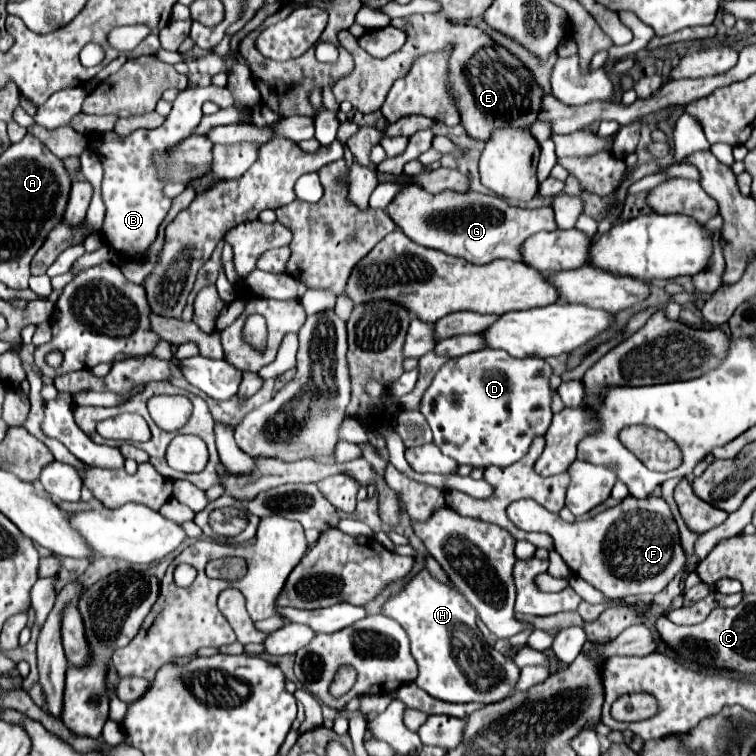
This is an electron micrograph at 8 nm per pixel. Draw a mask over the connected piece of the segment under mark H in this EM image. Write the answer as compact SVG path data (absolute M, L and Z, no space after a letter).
M422 569L398 595L384 605L384 615L402 625L410 637L412 657L420 667L416 685L448 703L498 703L514 693L520 679L516 663L494 651L476 627L476 613L456 589Z

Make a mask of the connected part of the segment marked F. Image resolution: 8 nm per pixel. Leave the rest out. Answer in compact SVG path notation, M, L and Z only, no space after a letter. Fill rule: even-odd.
M628 495L616 507L576 523L562 521L532 499L514 501L506 513L518 529L548 533L564 563L606 599L660 593L680 571L684 571L688 561L672 511L668 503L656 495L644 499Z

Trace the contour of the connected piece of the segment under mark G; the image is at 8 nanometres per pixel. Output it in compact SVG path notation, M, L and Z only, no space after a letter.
M412 185L396 195L388 205L388 215L404 231L408 239L422 247L438 249L452 257L484 265L494 259L522 261L522 243L540 231L556 231L552 207L520 209L508 205L502 197L482 193L438 193L430 195L422 187Z

